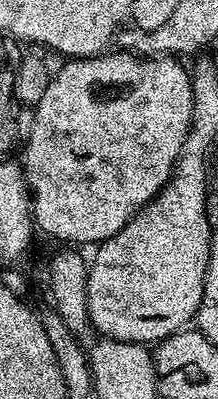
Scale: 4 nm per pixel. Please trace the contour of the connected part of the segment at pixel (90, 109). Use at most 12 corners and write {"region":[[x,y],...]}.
{"region":[[55,70],[22,166],[37,230],[108,241],[167,184],[192,79]]}

